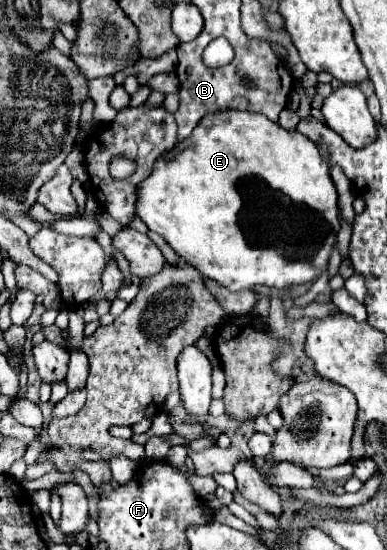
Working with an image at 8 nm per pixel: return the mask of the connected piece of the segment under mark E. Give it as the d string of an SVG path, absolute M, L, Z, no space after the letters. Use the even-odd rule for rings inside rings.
M237 109L207 113L185 139L183 149L177 145L155 161L151 175L137 185L135 195L137 217L159 233L187 265L229 291L255 285L287 287L317 279L327 267L339 231L337 189L319 147L259 113Z

